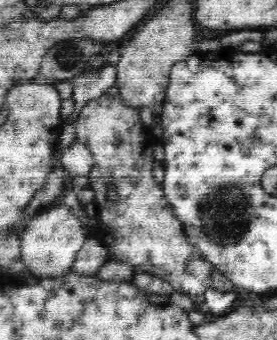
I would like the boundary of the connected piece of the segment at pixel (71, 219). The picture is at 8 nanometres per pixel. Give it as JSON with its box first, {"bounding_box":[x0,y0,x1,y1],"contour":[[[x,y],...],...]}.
{"bounding_box":[19,205,88,278],"contour":[[[65,205],[55,206],[46,212],[28,218],[23,235],[19,238],[20,260],[29,275],[54,278],[72,271],[72,265],[88,238],[79,218]]]}

